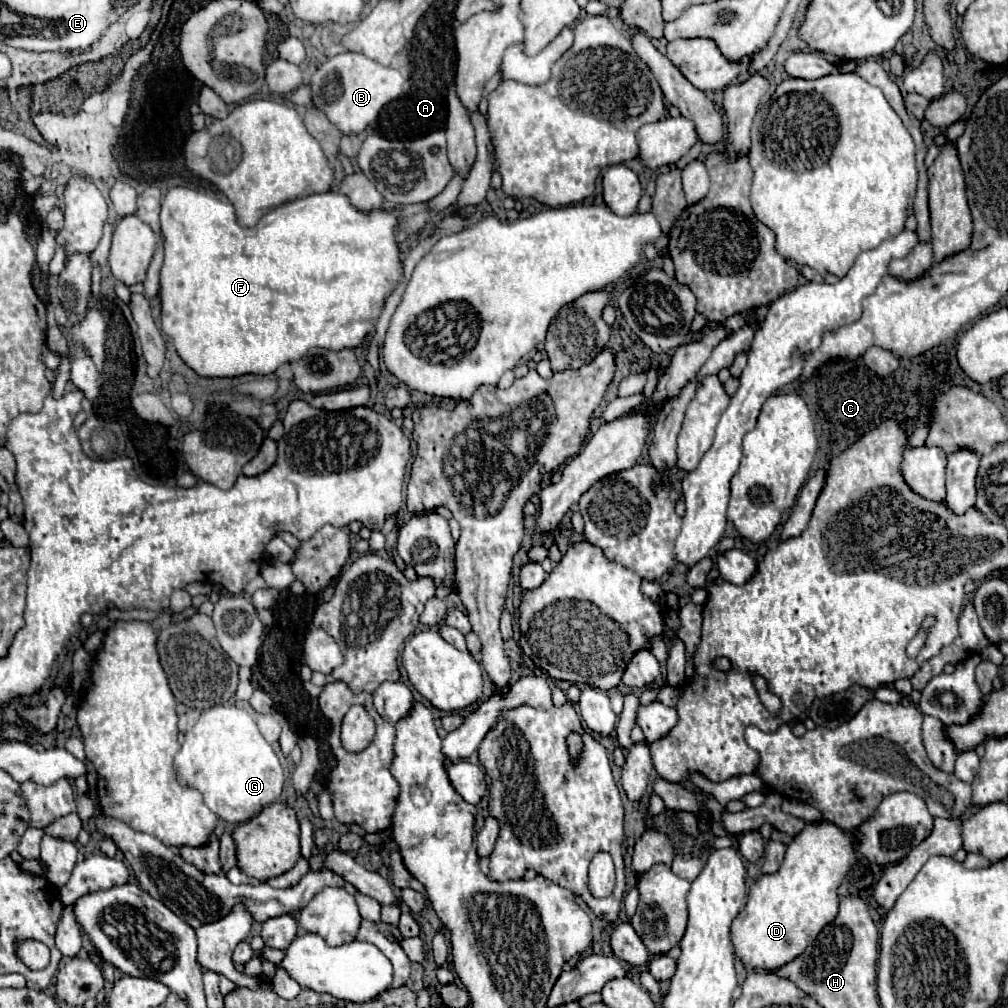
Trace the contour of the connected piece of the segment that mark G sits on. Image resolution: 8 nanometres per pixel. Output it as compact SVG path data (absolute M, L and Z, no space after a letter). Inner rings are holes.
M212 706L204 710L174 760L178 778L200 790L216 816L240 824L252 820L262 808L276 802L284 788L284 770L272 746L260 734L254 718L238 706Z

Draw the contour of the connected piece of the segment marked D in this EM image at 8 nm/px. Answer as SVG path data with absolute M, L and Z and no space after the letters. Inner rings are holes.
M824 820L824 822L820 822L820 824L806 824L804 830L788 844L786 858L784 858L780 870L774 872L774 874L762 874L762 876L752 884L750 896L748 896L748 902L746 902L744 910L742 910L742 912L736 916L736 920L732 922L732 928L730 928L732 934L730 934L730 938L732 938L732 946L734 946L736 960L740 960L740 962L744 964L744 968L754 968L754 970L756 970L756 968L758 968L758 970L778 970L778 968L782 968L784 964L788 964L790 960L794 960L796 956L800 956L800 954L816 940L816 936L820 934L820 930L836 918L836 912L838 912L838 886L840 886L842 878L848 874L848 870L852 870L854 866L856 866L856 844L852 844L852 834L850 834L850 832L844 832L844 830L836 828L836 824L832 824L832 822L828 822L828 820Z

